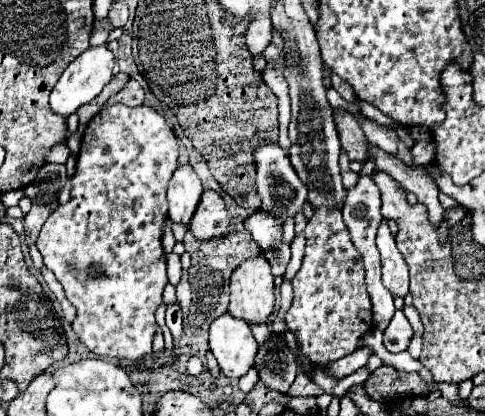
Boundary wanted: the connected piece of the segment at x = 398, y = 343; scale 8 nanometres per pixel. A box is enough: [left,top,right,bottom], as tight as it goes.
[383,310,413,354]

